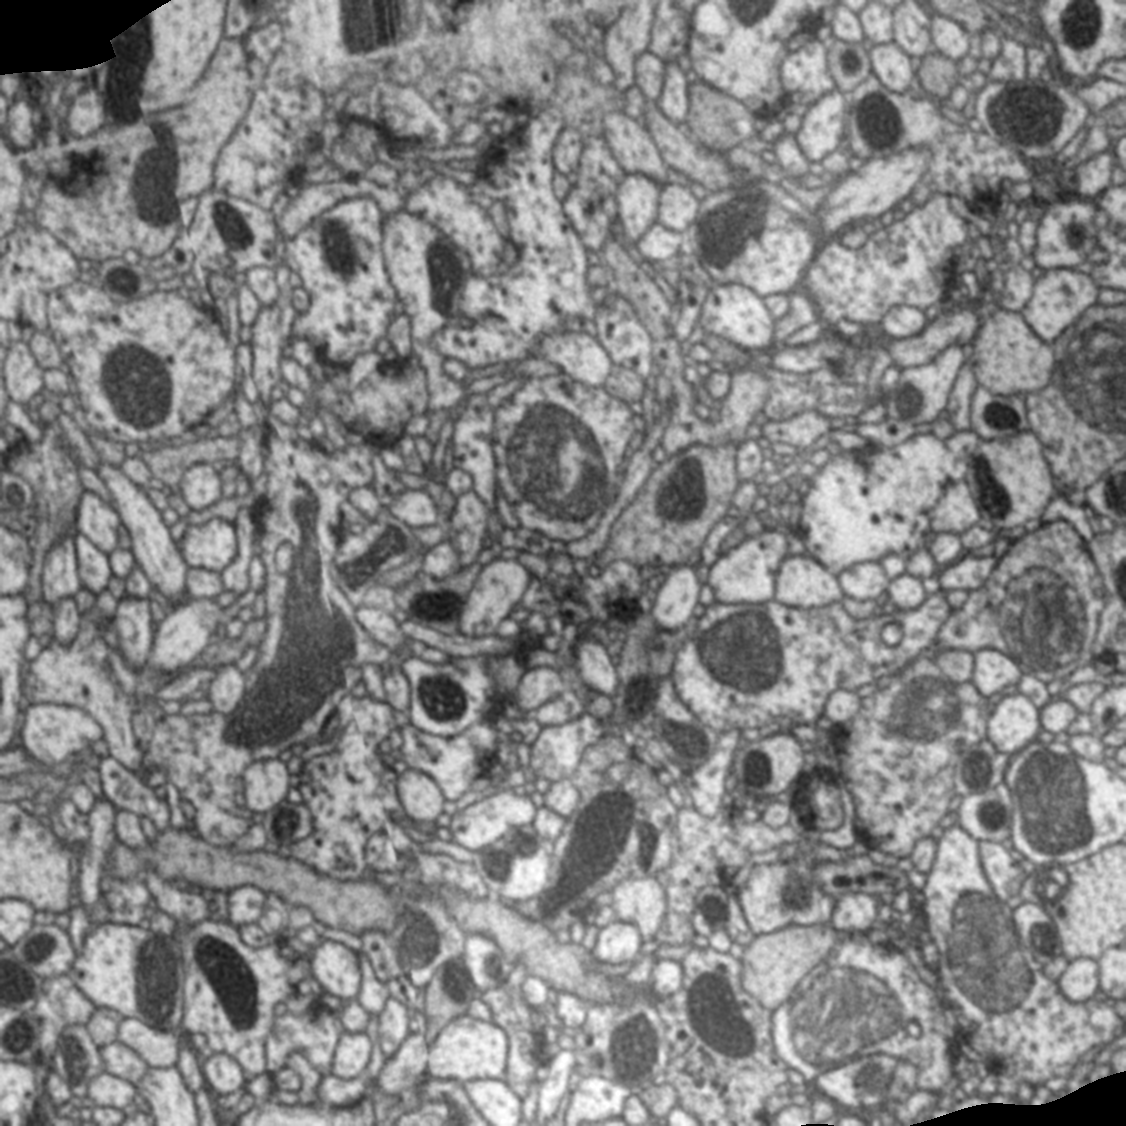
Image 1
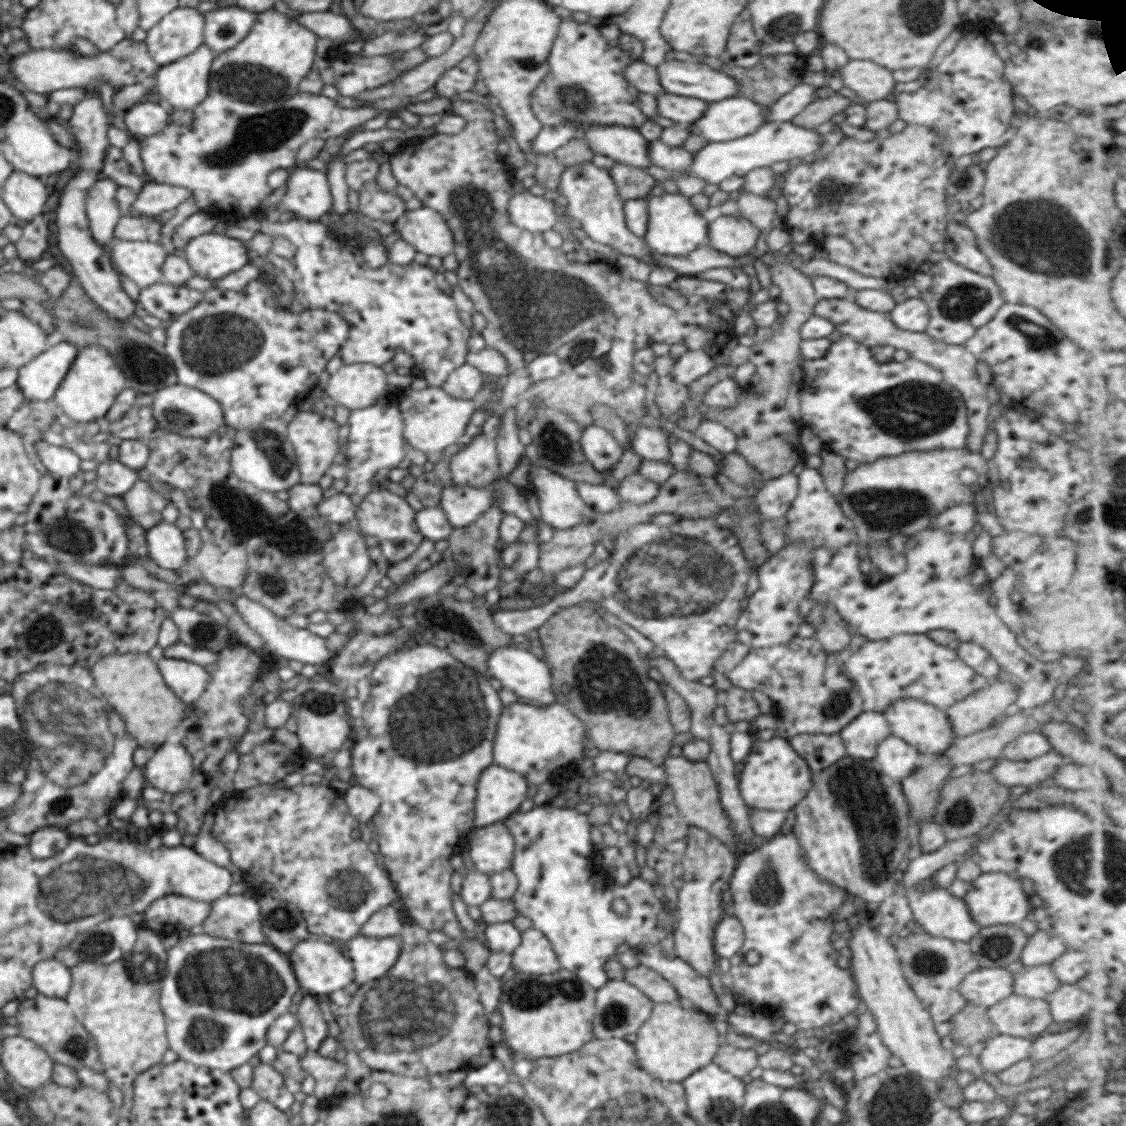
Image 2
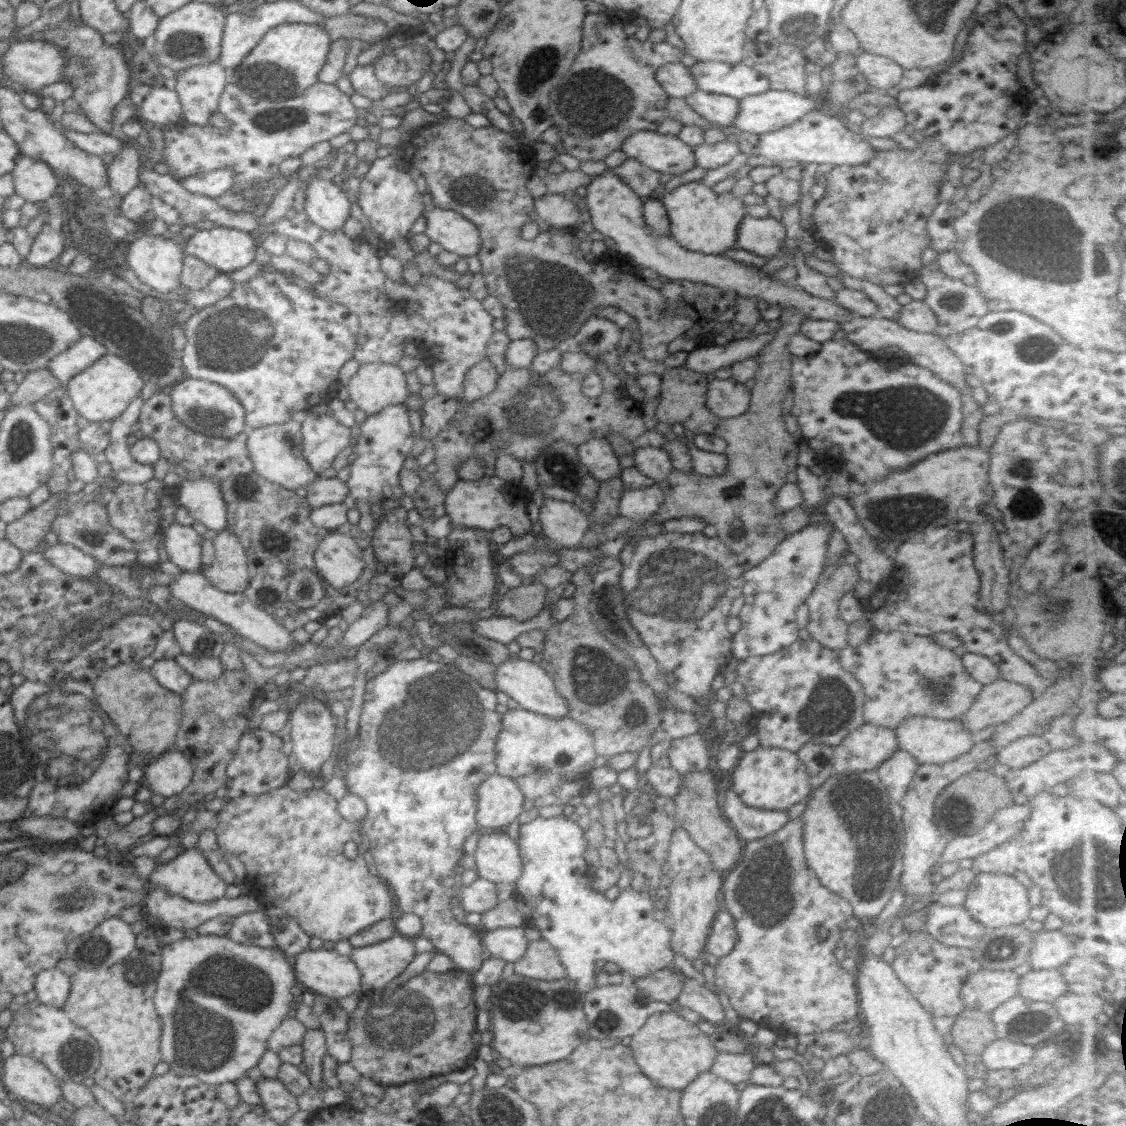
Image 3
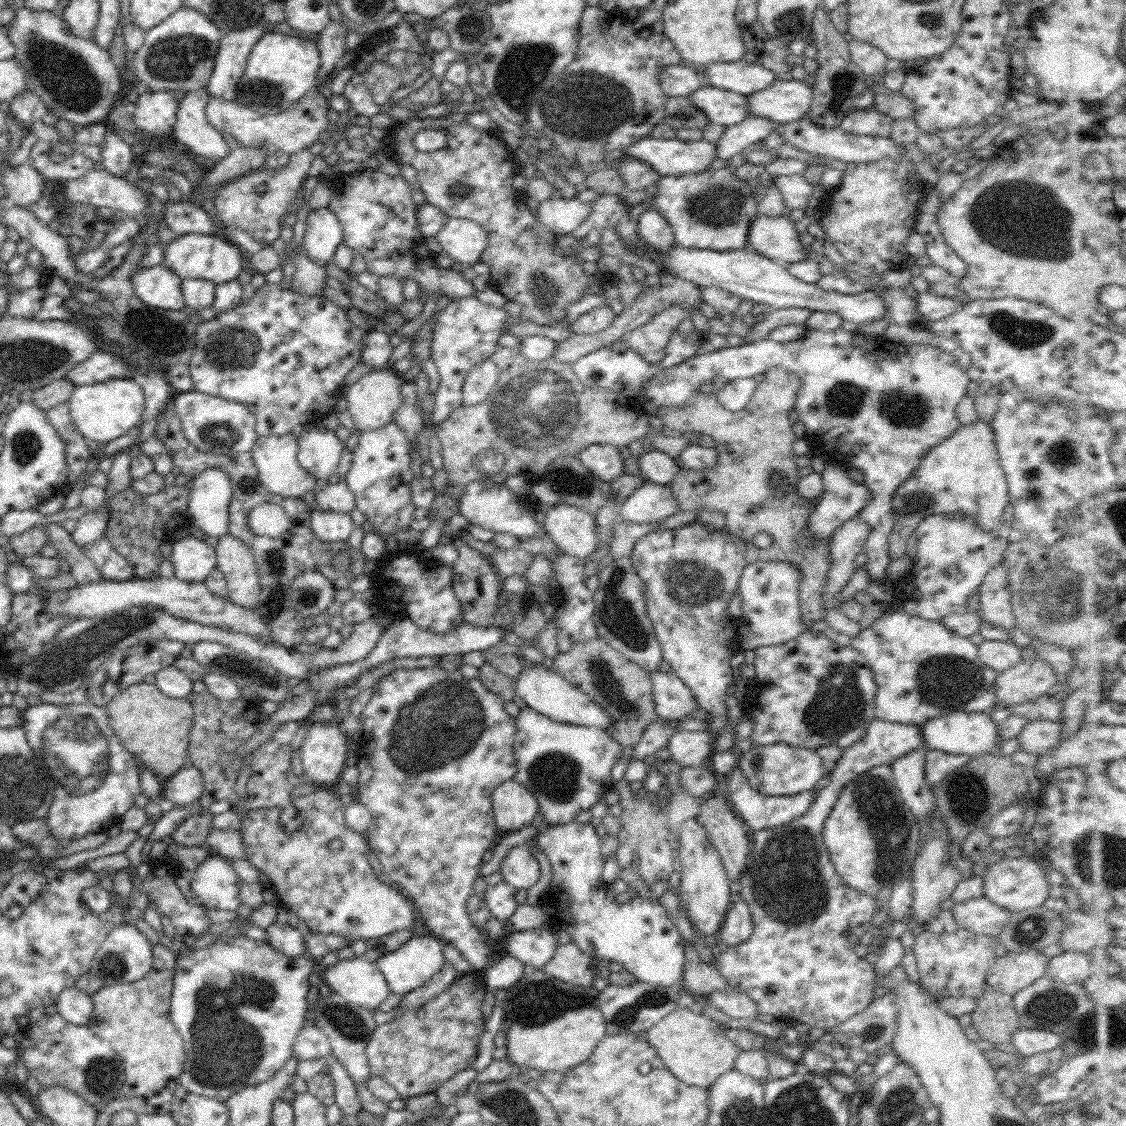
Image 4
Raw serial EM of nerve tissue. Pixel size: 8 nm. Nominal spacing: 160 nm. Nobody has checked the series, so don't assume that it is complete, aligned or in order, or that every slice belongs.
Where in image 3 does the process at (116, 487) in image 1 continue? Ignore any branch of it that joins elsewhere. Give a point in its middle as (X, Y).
(817, 138)

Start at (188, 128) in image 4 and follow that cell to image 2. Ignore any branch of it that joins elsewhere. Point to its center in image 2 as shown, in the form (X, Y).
(183, 84)

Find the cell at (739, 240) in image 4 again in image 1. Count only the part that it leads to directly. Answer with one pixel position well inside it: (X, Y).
(213, 544)

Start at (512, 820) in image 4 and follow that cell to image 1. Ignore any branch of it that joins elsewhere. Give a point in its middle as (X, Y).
(801, 582)

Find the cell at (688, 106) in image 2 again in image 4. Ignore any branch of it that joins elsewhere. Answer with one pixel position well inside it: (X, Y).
(724, 108)

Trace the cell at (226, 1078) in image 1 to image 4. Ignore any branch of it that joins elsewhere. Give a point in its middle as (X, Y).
(156, 113)

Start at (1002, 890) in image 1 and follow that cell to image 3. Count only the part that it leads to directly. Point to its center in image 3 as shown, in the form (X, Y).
(174, 912)

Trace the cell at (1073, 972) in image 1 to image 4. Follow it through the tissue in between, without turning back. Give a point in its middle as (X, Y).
(74, 1005)

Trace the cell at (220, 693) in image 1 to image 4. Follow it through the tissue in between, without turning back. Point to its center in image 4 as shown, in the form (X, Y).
(562, 216)

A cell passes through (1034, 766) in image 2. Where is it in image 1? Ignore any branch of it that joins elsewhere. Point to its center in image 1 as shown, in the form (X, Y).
(674, 102)

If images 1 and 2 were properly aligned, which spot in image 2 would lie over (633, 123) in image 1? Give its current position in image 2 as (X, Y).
(974, 723)

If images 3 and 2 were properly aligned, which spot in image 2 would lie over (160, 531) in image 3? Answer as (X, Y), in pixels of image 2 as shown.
(151, 536)

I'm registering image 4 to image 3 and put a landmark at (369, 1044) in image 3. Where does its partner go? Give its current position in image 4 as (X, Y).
(384, 1050)

